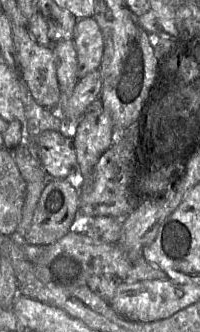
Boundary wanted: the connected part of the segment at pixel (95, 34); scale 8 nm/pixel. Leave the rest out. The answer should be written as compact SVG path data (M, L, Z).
M93 17L78 19L73 41L77 53L77 76L81 79L100 68L104 51L103 35Z

